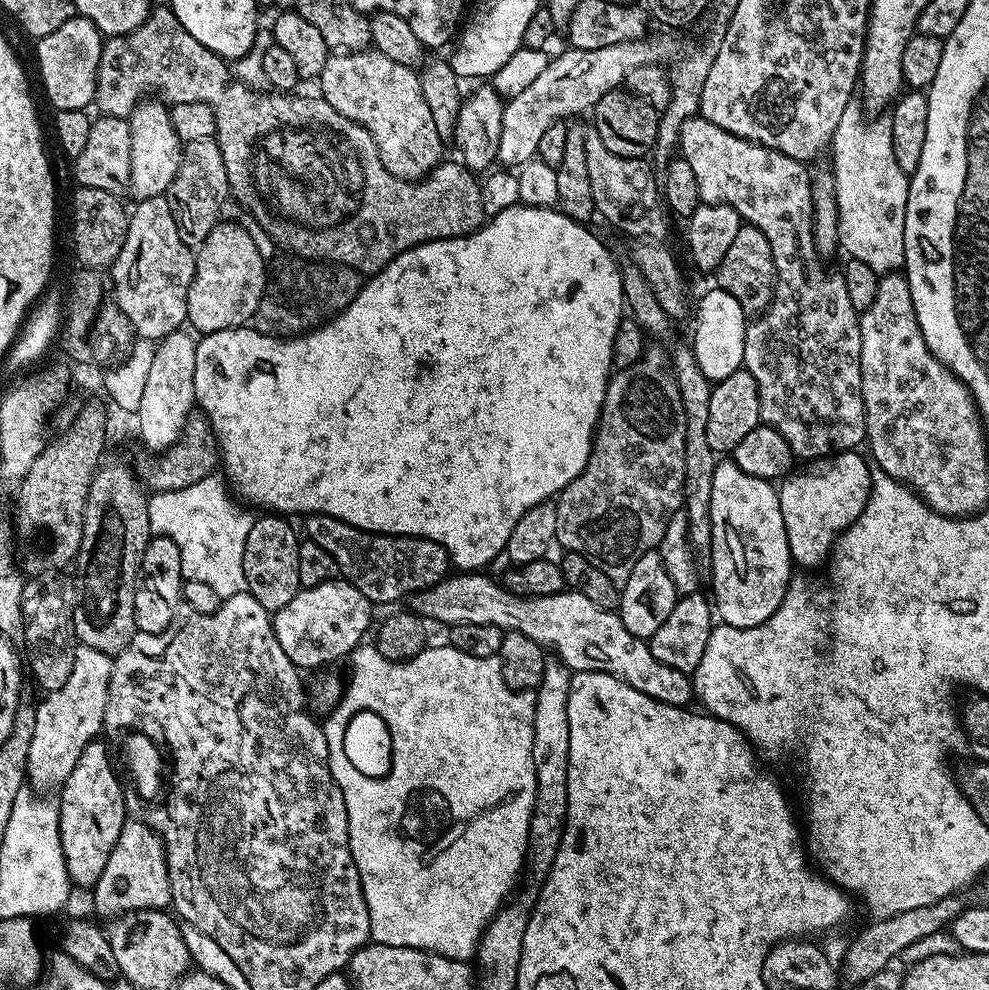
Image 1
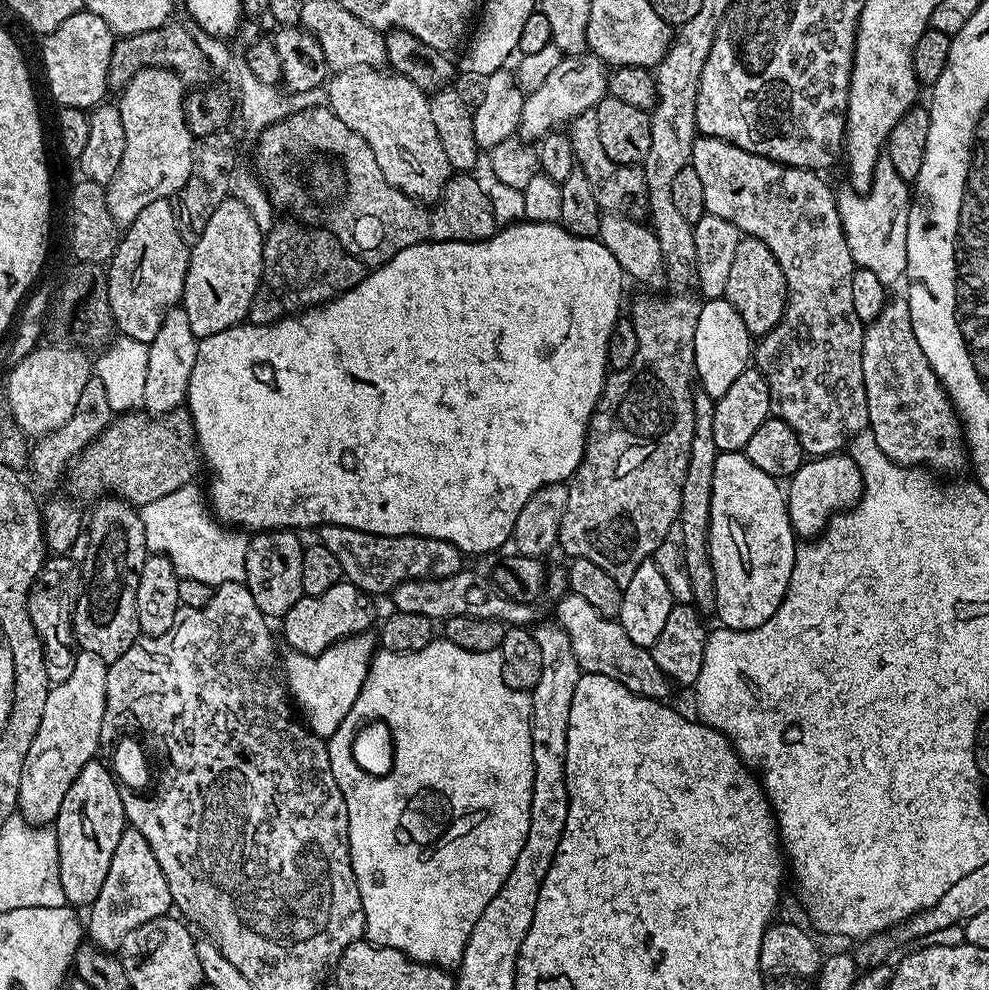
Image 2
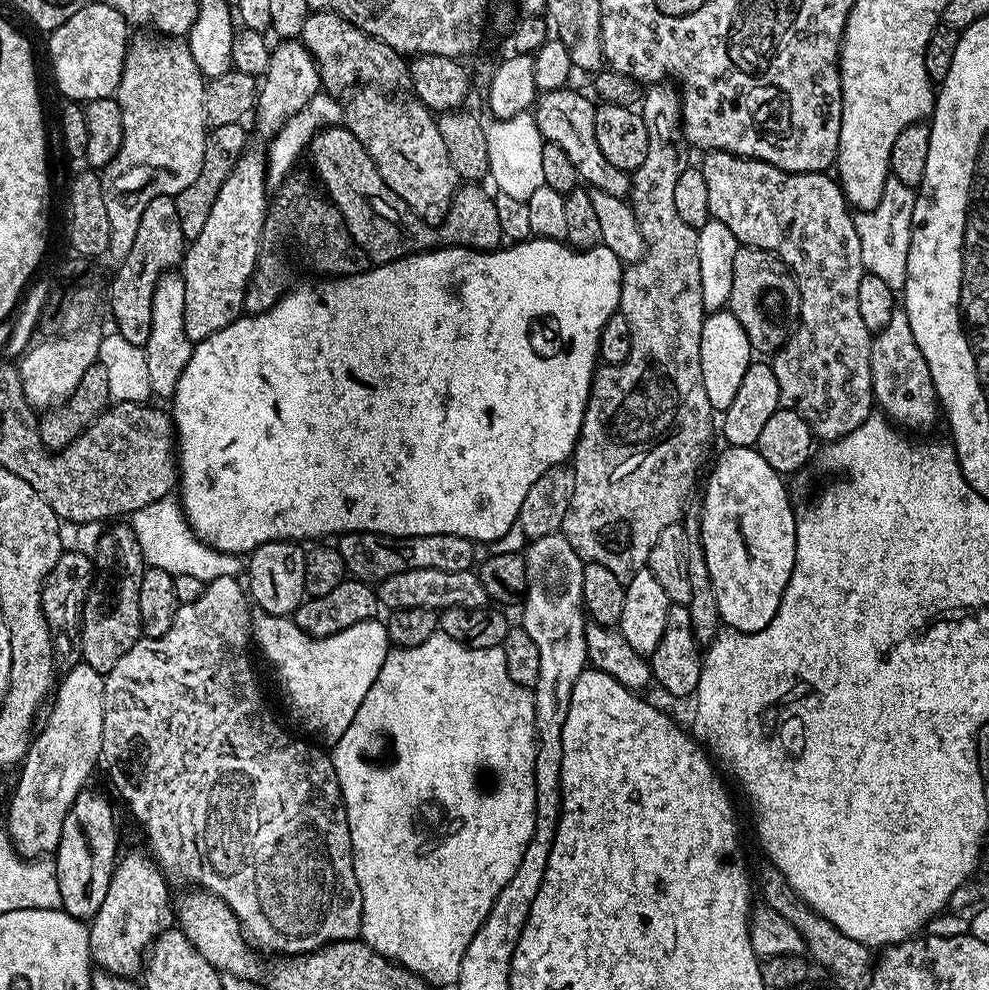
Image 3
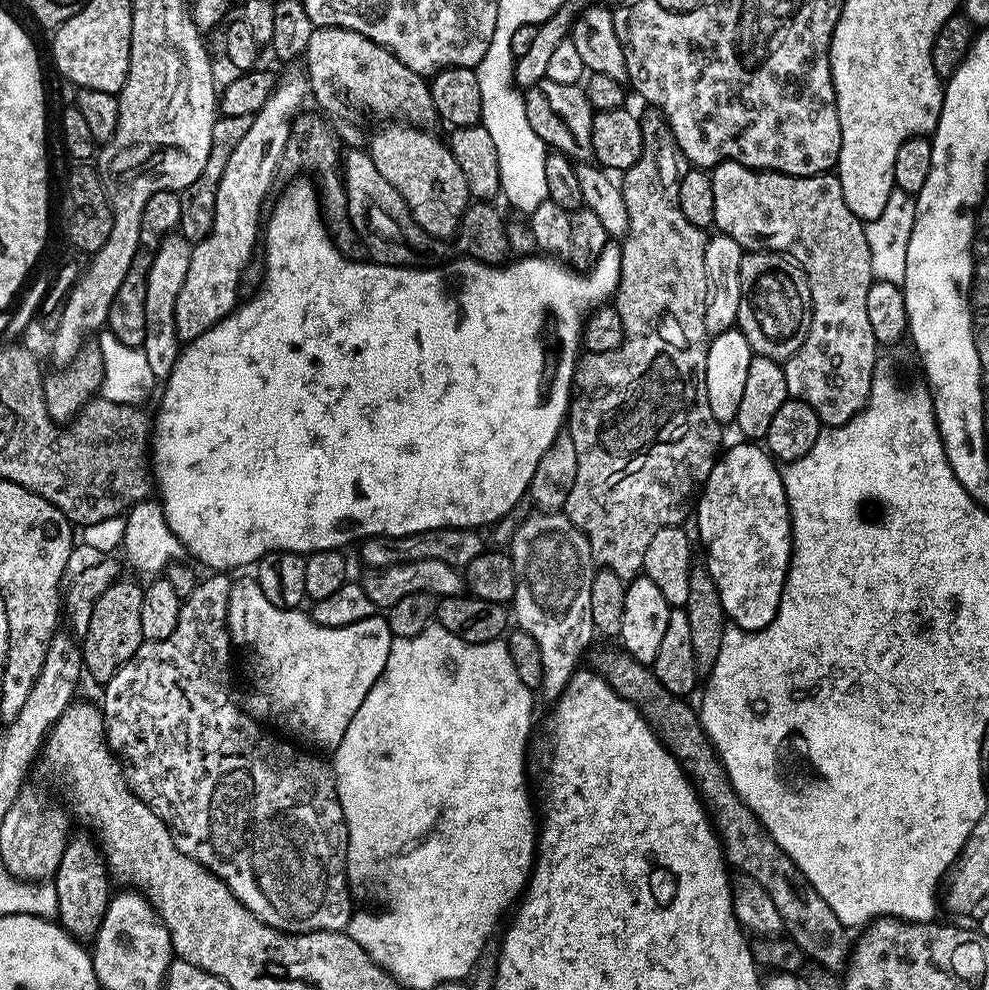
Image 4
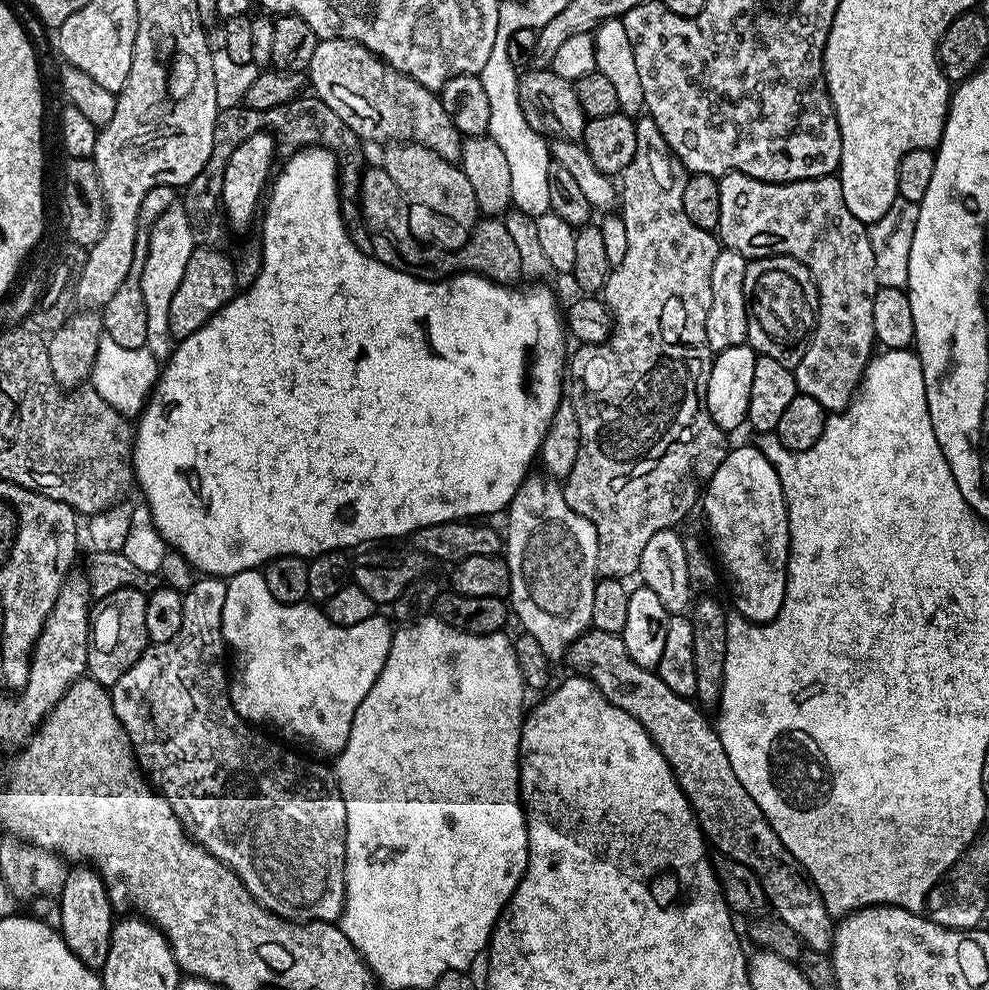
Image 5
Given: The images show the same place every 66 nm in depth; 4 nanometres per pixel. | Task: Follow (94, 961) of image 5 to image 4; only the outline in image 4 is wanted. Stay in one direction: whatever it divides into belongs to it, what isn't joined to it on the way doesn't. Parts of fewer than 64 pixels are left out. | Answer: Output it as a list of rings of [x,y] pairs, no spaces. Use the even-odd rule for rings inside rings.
[[[91,835],[88,836],[80,836],[77,840],[72,838],[65,843],[62,862],[54,877],[58,894],[58,923],[81,942],[95,937],[98,926],[102,926],[110,899],[110,873],[104,853],[99,843]]]

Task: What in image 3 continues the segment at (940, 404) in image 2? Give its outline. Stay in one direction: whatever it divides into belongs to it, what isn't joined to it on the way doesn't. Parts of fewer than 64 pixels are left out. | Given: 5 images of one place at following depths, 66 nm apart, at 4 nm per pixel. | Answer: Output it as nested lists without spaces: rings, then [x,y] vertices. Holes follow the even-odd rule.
[[[897,310],[890,318],[890,322],[886,322],[886,326],[882,326],[882,330],[873,335],[870,370],[872,371],[872,395],[875,407],[893,425],[904,430],[928,428],[935,422],[936,416],[938,420],[938,401],[934,382],[930,378],[930,366],[926,366],[926,358],[922,358],[922,350],[918,350],[918,342],[914,342],[914,330],[910,330],[910,318],[903,310]]]

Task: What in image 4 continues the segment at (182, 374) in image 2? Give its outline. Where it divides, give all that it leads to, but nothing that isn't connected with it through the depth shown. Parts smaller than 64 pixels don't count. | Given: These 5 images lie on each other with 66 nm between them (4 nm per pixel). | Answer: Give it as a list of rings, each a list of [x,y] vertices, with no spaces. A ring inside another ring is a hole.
[[[179,234],[165,236],[159,248],[152,254],[152,265],[146,282],[146,338],[143,351],[157,381],[167,380],[174,362],[180,356],[182,342],[176,336],[174,326],[174,302],[178,302],[178,290],[186,282],[186,270],[190,270],[192,244]]]

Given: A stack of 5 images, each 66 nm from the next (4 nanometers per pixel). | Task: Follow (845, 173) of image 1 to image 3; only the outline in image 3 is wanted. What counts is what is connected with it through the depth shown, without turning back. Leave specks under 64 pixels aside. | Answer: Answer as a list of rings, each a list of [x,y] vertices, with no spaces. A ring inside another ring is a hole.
[[[888,179],[882,190],[882,202],[869,212],[857,211],[854,219],[858,230],[858,242],[862,244],[862,262],[867,275],[882,278],[886,286],[894,290],[903,289],[906,282],[906,262],[910,254],[912,237],[912,215],[916,205],[916,192],[902,182]]]

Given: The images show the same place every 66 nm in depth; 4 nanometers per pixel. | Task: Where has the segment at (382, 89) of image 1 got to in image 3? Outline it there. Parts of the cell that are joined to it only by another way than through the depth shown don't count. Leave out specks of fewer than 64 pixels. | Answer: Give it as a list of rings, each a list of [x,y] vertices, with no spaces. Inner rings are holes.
[[[375,86],[357,87],[352,94],[343,105],[343,127],[349,128],[354,138],[362,142],[374,166],[378,166],[378,174],[382,174],[386,186],[390,186],[390,190],[394,190],[394,194],[398,194],[398,198],[402,198],[403,202],[412,208],[426,200],[452,200],[462,181],[458,170],[454,170],[453,164],[450,163],[450,154],[446,154],[446,145],[442,143],[442,134],[436,125],[437,117],[430,109],[415,98],[403,100],[400,97],[403,95],[389,94]]]

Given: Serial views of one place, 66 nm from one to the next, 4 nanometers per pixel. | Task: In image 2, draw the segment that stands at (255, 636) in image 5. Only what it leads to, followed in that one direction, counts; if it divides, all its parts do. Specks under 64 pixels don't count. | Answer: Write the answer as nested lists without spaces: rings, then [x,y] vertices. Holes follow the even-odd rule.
[[[361,634],[347,636],[334,646],[322,650],[322,654],[317,656],[307,656],[291,650],[285,651],[285,656],[283,653],[282,675],[286,687],[303,723],[307,725],[313,736],[321,738],[332,736],[334,730],[338,730],[342,718],[350,714],[350,706],[354,706],[366,682],[372,657],[377,648],[378,640],[375,635]]]

